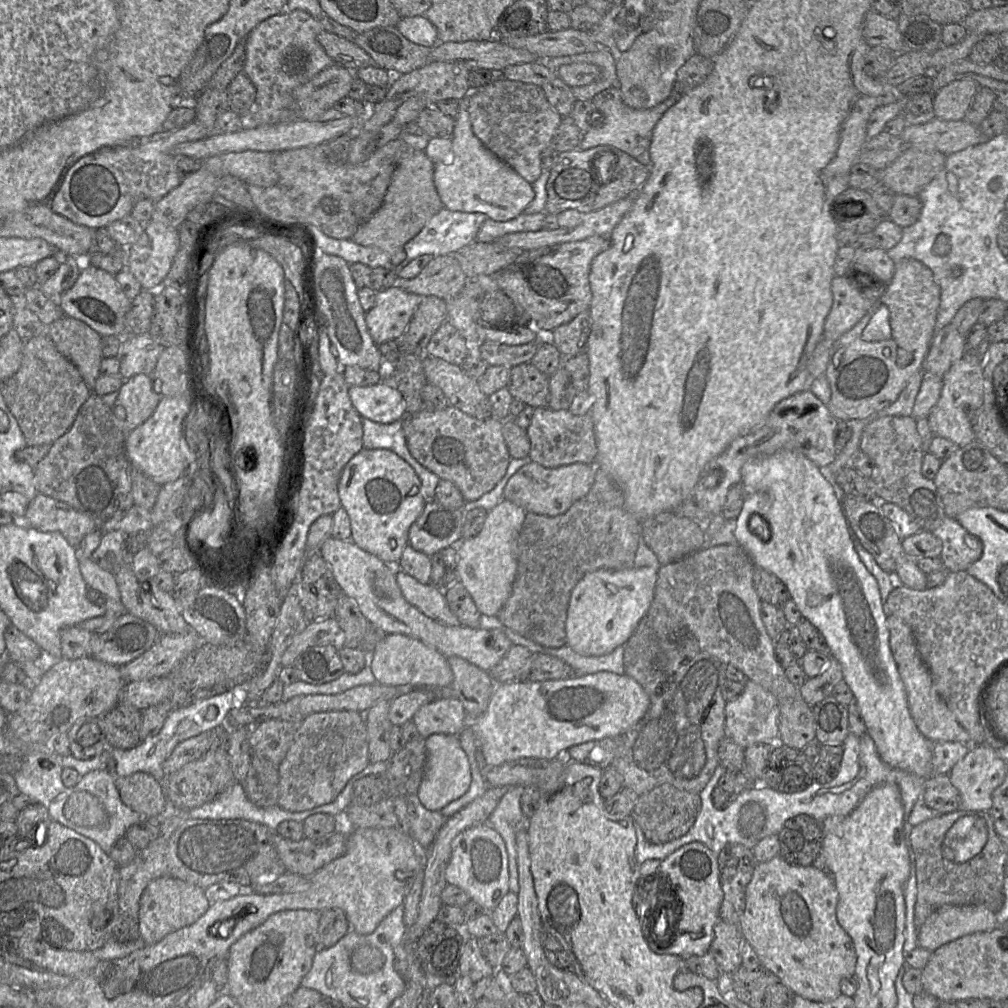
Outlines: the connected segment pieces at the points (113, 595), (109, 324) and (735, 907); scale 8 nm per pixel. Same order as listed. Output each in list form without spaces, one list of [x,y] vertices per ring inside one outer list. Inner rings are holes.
[[[80,556],[79,568],[89,588],[93,588],[103,593],[109,599],[109,602],[120,601],[121,595],[114,573],[102,569],[92,560],[92,558]]]
[[[82,261],[82,270],[75,284],[57,298],[64,316],[83,321],[101,336],[125,336],[125,316],[130,300],[115,280],[115,276]]]
[[[734,843],[727,844],[717,859],[723,891],[720,920],[739,926],[745,909],[746,888],[757,862],[751,849]]]

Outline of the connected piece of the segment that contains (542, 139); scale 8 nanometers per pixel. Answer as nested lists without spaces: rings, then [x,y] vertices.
[[[497,77],[491,83],[472,90],[467,98],[475,136],[527,182],[535,182],[543,171],[540,155],[551,143],[562,119],[548,102],[542,87]]]

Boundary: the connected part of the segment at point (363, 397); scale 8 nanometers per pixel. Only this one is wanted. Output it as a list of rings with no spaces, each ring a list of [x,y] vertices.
[[[386,369],[382,381],[368,386],[350,386],[348,393],[363,418],[377,423],[392,423],[406,415],[403,396],[393,384],[393,375],[386,374]]]

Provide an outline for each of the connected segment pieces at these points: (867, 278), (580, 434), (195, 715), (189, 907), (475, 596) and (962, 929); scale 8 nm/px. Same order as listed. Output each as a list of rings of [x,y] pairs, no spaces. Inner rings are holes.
[[[880,248],[857,251],[854,264],[858,269],[851,270],[851,273],[863,274],[859,276],[859,283],[867,288],[874,287],[878,283],[887,284],[895,273],[895,263],[887,252]]]
[[[548,406],[537,407],[534,408],[526,432],[530,441],[531,462],[536,462],[546,468],[557,468],[573,463],[595,463],[597,442],[590,413],[575,415],[568,409],[553,410]]]
[[[228,691],[208,699],[198,700],[189,706],[171,712],[157,735],[147,737],[136,747],[129,750],[110,749],[110,751],[108,751],[108,754],[115,760],[116,775],[125,777],[135,772],[146,772],[151,774],[163,785],[163,780],[166,777],[163,770],[163,763],[171,755],[176,745],[184,740],[221,727],[233,706],[234,693],[233,691]],[[211,706],[217,709],[217,715],[213,720],[207,720],[205,716]]]
[[[171,877],[151,881],[144,889],[139,902],[139,936],[145,944],[155,944],[168,934],[198,920],[210,906],[203,890]]]
[[[503,499],[488,511],[482,530],[457,545],[458,580],[483,615],[497,616],[511,593],[517,570],[516,539],[526,513],[520,506]]]
[[[945,905],[918,929],[918,946],[934,952],[960,937],[997,927],[996,915],[983,905]]]

